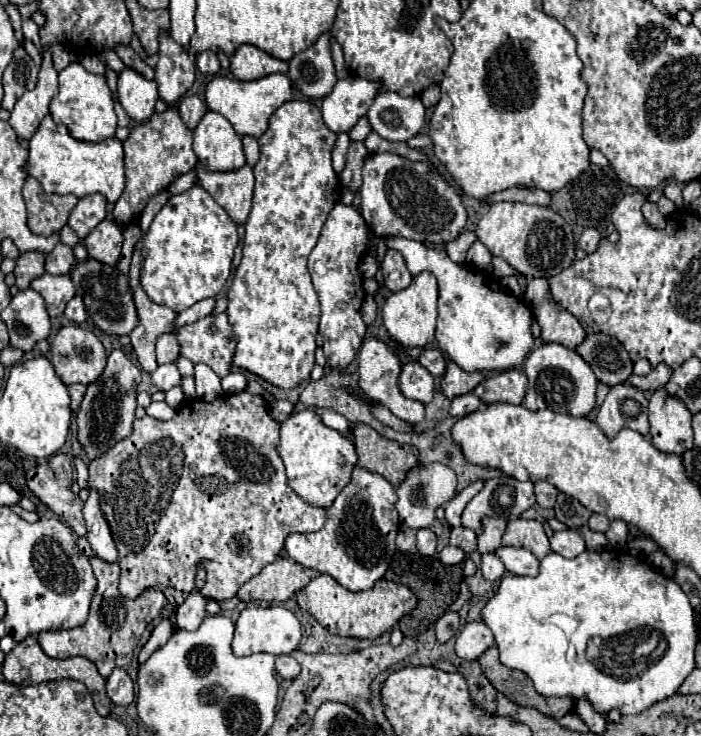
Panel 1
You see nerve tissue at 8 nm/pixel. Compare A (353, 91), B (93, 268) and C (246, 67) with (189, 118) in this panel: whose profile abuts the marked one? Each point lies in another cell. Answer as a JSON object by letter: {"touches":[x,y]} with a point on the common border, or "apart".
{"A":"apart","B":"apart","C":"apart"}

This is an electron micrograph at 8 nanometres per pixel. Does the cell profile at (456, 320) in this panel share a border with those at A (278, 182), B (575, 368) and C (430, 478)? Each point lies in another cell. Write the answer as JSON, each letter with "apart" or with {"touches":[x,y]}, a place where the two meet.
{"A":"apart","B":{"touches":[526,357]},"C":"apart"}

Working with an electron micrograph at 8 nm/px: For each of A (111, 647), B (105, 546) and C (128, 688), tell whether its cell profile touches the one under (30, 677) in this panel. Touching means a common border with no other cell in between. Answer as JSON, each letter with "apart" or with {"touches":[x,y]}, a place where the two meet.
{"A":{"touches":[70,656]},"B":"apart","C":{"touches":[107,694]}}

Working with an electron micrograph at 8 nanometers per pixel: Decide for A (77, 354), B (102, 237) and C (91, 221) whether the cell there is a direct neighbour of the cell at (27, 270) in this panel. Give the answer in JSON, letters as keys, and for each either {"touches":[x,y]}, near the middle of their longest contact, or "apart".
{"A":"apart","B":"apart","C":"apart"}

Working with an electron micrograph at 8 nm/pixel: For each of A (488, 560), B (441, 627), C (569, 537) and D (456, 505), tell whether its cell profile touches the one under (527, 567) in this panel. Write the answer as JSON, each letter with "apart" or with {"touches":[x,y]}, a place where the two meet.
{"A":{"touches":[501,561]},"B":"apart","C":"apart","D":"apart"}

